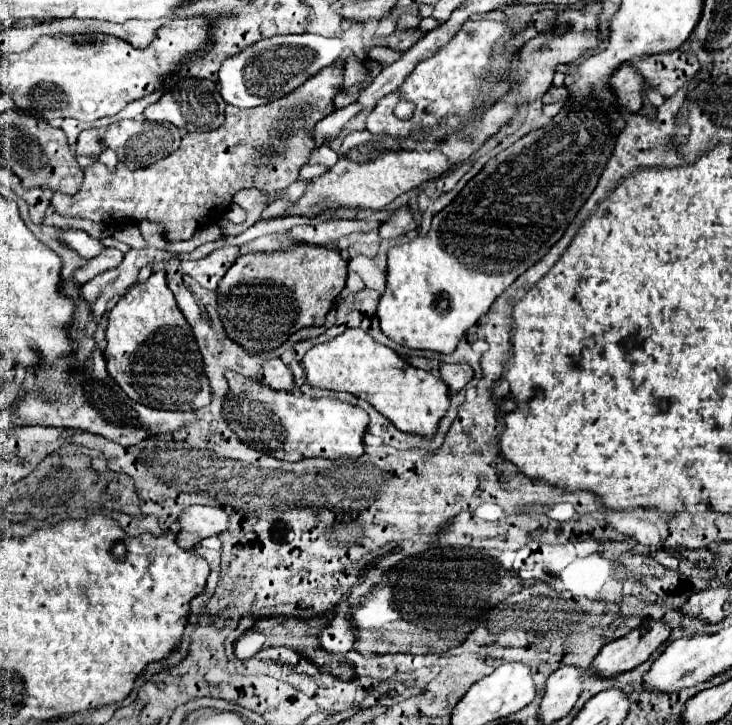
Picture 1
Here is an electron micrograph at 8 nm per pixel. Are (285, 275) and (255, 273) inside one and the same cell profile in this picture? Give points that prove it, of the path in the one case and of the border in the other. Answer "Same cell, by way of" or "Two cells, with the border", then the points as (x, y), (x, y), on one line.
Same cell, by way of (270, 272)

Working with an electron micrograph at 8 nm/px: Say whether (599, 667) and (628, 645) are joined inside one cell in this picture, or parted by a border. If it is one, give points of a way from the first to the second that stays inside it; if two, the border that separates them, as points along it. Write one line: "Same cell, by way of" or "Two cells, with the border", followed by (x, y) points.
Same cell, by way of (614, 658)

